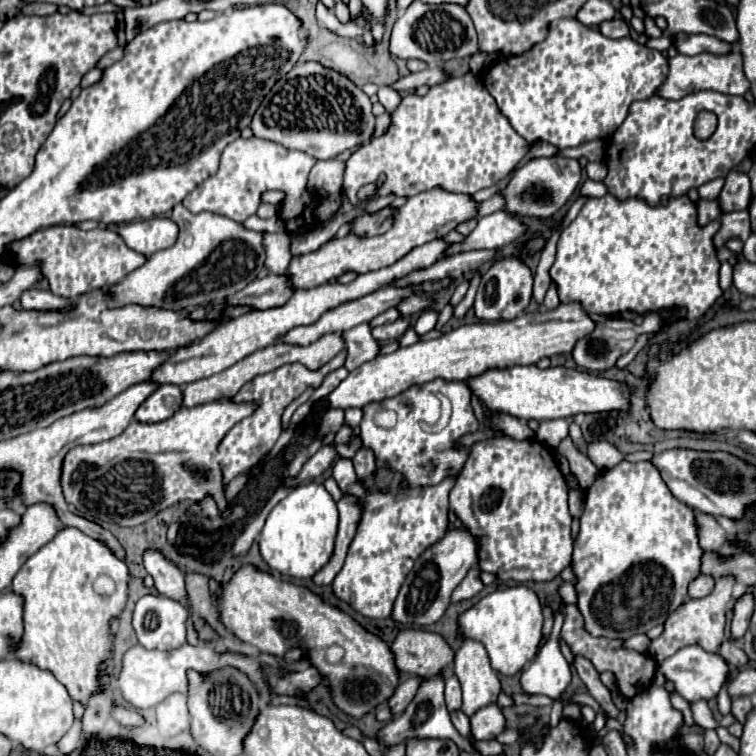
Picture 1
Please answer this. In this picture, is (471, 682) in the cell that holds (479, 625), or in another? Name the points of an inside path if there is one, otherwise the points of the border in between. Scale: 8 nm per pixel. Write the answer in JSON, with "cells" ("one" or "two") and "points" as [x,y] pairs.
{"cells":"two","points":[[463,637],[477,640],[484,645],[490,657],[490,664],[499,675]]}

